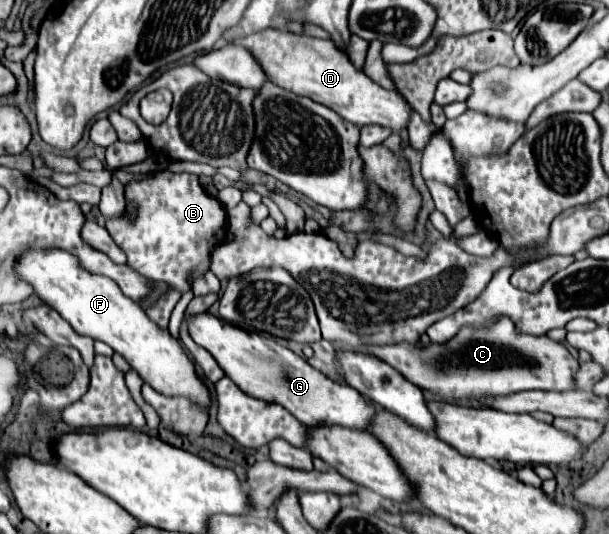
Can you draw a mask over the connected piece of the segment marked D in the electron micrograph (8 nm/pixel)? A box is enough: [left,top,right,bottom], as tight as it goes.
[236,30,412,132]

